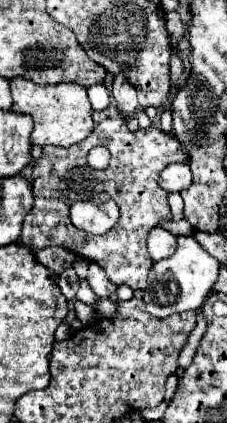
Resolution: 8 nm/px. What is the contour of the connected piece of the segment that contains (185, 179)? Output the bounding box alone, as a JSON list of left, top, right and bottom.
[159,163,191,191]

